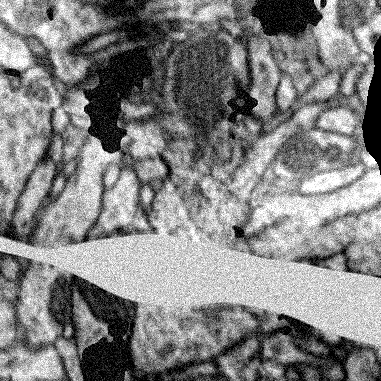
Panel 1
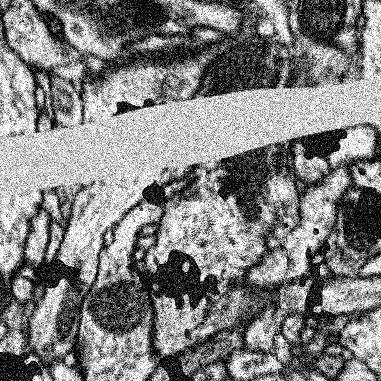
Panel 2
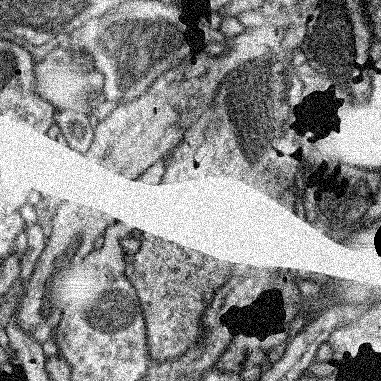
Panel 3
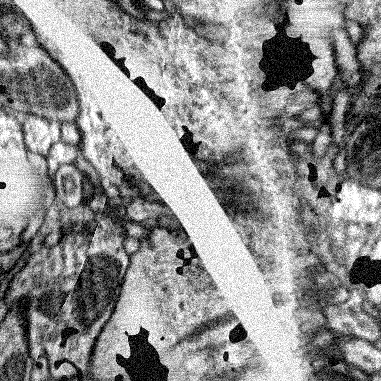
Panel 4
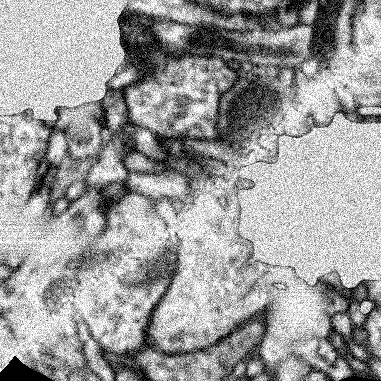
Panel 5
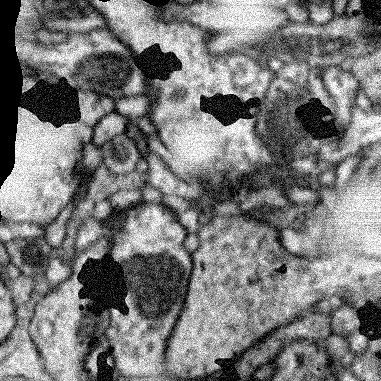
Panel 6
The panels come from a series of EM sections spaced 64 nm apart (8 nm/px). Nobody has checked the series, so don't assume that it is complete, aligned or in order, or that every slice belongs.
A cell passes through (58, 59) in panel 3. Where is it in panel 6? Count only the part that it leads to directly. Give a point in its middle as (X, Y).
(90, 106)

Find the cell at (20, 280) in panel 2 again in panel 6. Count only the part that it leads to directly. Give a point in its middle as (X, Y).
(58, 271)

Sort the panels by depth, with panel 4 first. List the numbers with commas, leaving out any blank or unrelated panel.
4, 6, 5, 1, 2, 3

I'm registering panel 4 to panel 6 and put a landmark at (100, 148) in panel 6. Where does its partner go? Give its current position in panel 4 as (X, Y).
(53, 177)

